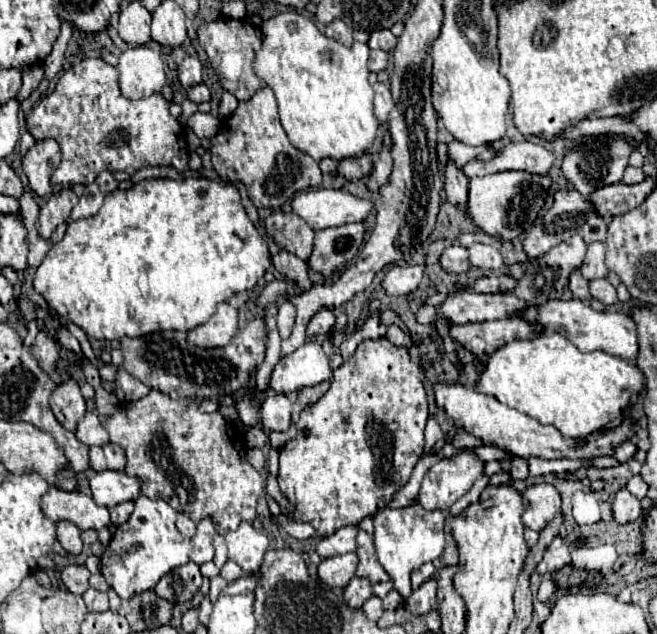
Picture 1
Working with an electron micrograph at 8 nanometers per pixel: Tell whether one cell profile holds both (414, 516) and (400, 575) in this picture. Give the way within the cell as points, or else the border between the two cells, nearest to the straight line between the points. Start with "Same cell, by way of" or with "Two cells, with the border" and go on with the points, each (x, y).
Same cell, by way of (416, 544), (404, 565)

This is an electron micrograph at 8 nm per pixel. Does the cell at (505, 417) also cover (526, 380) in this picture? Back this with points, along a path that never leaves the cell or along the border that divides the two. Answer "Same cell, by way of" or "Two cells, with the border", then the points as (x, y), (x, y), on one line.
Two cells, with the border (473, 387), (476, 392), (494, 396), (502, 404), (506, 404), (506, 406), (526, 414), (530, 418), (535, 418), (543, 425), (555, 426), (560, 432)

